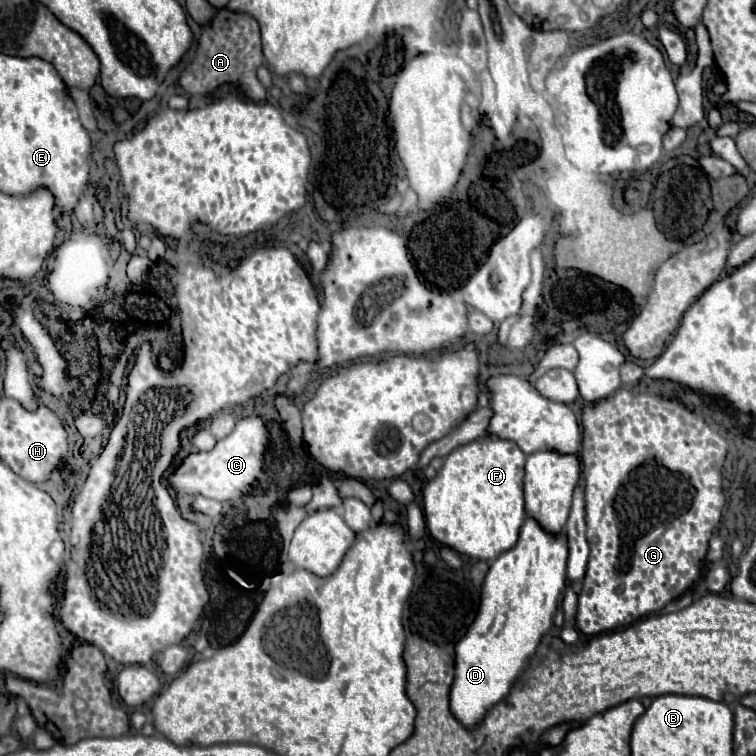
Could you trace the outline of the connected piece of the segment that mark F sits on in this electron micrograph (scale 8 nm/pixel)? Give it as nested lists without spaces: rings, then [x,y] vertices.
[[[479,438],[455,448],[437,476],[423,488],[423,512],[431,536],[455,552],[477,560],[493,560],[513,548],[525,520],[523,476],[525,454],[509,440]]]

